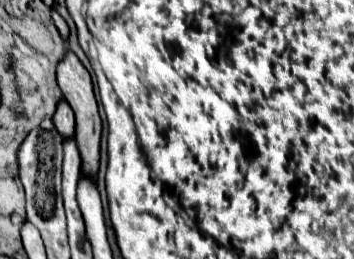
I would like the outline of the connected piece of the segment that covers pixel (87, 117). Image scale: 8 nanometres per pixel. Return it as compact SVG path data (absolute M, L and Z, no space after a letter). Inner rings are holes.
M68 49L64 53L64 57L60 59L58 67L56 67L56 81L58 87L62 89L64 99L68 101L68 105L72 107L74 115L76 115L76 143L82 155L82 167L90 167L90 171L98 171L98 155L100 155L100 115L98 115L98 105L94 99L94 91L92 91L92 81L90 75L86 71L86 67L80 63L80 59Z

